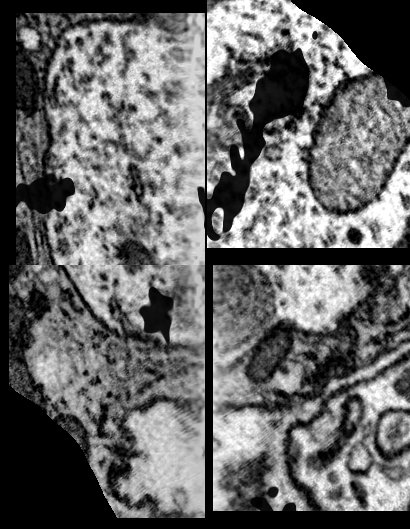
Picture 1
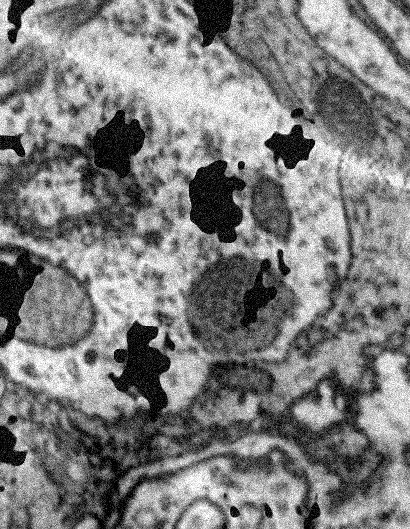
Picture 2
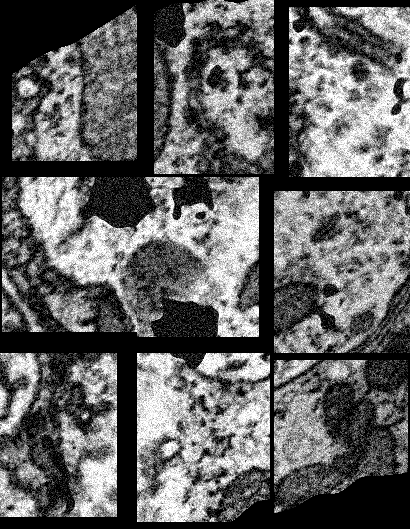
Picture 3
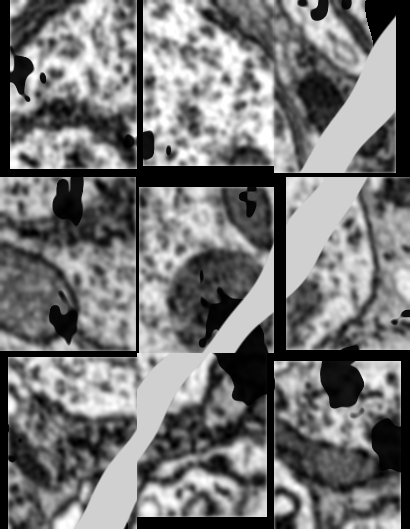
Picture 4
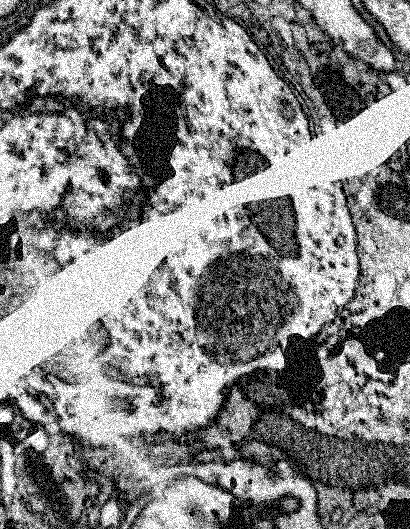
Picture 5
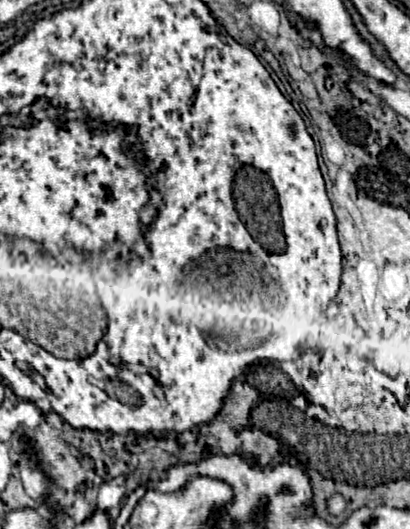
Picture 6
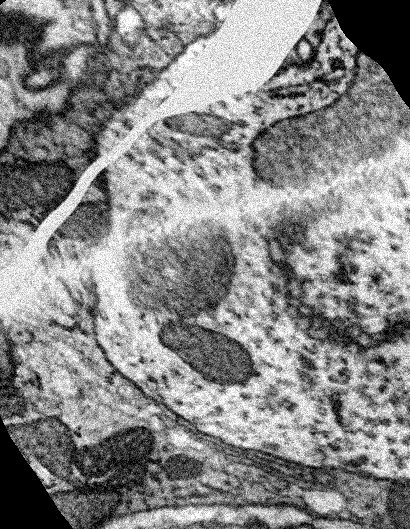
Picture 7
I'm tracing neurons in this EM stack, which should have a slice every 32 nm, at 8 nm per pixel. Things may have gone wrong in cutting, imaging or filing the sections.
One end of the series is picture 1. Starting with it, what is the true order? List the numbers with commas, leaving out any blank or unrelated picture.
1, 2, 3, 4, 5, 6, 7

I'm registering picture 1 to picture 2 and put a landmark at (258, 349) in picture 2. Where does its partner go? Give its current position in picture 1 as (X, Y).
(233, 347)

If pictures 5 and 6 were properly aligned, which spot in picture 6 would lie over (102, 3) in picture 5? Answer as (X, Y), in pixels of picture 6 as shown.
(108, 24)

